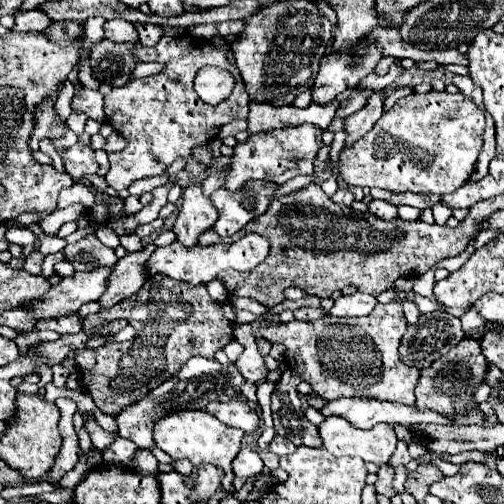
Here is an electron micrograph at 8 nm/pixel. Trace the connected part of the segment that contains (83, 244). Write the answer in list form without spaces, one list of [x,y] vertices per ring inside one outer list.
[[[95,233],[87,235],[85,239],[79,239],[77,243],[71,243],[63,249],[65,261],[69,261],[77,271],[91,271],[101,265],[115,265],[117,255],[113,249],[105,247]]]

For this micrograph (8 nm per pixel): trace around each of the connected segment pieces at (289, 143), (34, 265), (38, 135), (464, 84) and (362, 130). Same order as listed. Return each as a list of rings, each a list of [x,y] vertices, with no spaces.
[[[303,123],[297,127],[283,127],[265,133],[253,133],[247,141],[237,143],[231,155],[231,167],[227,167],[227,189],[235,191],[249,179],[267,179],[275,183],[287,183],[297,175],[313,175],[313,161],[317,159],[319,149],[323,147],[321,141],[323,129],[311,123]]]
[[[35,251],[35,253],[27,255],[23,269],[29,273],[35,273],[35,275],[41,275],[41,261],[43,261],[43,255],[39,251]]]
[[[55,95],[55,99],[51,99],[51,103],[43,103],[43,107],[39,107],[37,127],[31,135],[31,149],[33,151],[39,151],[39,141],[41,139],[45,139],[45,137],[55,139],[55,137],[61,137],[65,133],[65,123],[53,111],[55,101],[57,101],[57,95]]]
[[[455,75],[455,77],[453,77],[453,83],[459,87],[459,91],[461,91],[467,99],[471,99],[481,111],[485,111],[485,109],[483,109],[483,103],[481,103],[481,91],[479,91],[479,87],[475,87],[475,85],[471,83],[469,77],[459,77],[459,75]]]
[[[375,91],[361,111],[357,111],[357,113],[353,113],[353,115],[347,117],[347,121],[345,121],[345,131],[347,131],[345,147],[349,147],[351,143],[355,143],[355,139],[359,139],[361,135],[365,135],[373,127],[373,123],[379,121],[387,95],[389,95],[387,91]]]

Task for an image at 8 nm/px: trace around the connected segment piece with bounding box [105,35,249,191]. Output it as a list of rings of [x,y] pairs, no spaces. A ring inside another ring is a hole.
[[[163,35],[157,45],[143,47],[139,41],[135,43],[133,51],[137,61],[157,61],[163,65],[163,71],[151,75],[147,79],[131,79],[123,87],[113,87],[105,95],[105,117],[115,127],[115,131],[123,133],[129,127],[129,143],[119,153],[109,153],[111,169],[105,175],[109,187],[123,191],[129,183],[151,177],[151,175],[165,175],[167,167],[177,159],[187,159],[187,171],[199,177],[205,167],[191,159],[191,149],[203,143],[209,143],[217,137],[219,127],[233,119],[247,117],[249,111],[249,95],[245,93],[245,83],[239,75],[239,69],[227,61],[227,49],[215,47],[207,39],[197,39],[193,35],[169,37]],[[203,65],[215,65],[221,69],[231,71],[235,77],[235,89],[231,97],[221,101],[219,105],[207,105],[199,99],[193,91],[193,79]]]

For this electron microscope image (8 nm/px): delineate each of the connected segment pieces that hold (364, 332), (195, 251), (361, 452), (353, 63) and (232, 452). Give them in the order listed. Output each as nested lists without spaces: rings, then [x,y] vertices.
[[[401,301],[377,303],[373,313],[363,319],[351,319],[349,323],[325,325],[319,329],[319,321],[297,321],[281,327],[265,327],[261,335],[271,343],[285,345],[283,363],[295,371],[301,381],[311,383],[313,391],[323,399],[341,397],[369,397],[379,401],[399,401],[415,405],[415,383],[419,369],[409,367],[399,357],[399,343],[405,335],[407,321],[403,317]]]
[[[247,233],[233,243],[215,243],[215,245],[207,245],[207,247],[203,247],[199,243],[193,247],[185,247],[179,241],[173,241],[167,247],[157,247],[155,255],[151,255],[151,275],[163,273],[163,275],[171,275],[173,279],[187,281],[191,285],[199,285],[199,283],[209,283],[213,277],[217,277],[225,269],[249,271],[255,265],[259,265],[267,255],[269,255],[267,239],[263,239],[261,235],[255,235],[255,233]]]
[[[331,415],[319,425],[323,449],[335,457],[361,457],[375,465],[387,463],[395,451],[397,437],[393,425],[379,423],[367,431],[353,427],[347,419]]]
[[[381,19],[381,25],[377,25],[367,37],[363,37],[357,45],[351,45],[351,47],[345,47],[345,49],[335,49],[333,53],[327,53],[323,55],[321,59],[321,65],[319,65],[319,73],[317,73],[317,79],[313,83],[313,101],[317,103],[329,103],[333,101],[339,93],[343,93],[345,89],[349,87],[355,87],[357,83],[361,83],[369,73],[375,73],[375,67],[379,63],[379,59],[383,55],[393,55],[397,59],[403,59],[403,57],[411,57],[413,61],[439,61],[441,65],[443,63],[459,63],[459,65],[467,65],[467,57],[461,55],[457,49],[451,49],[451,51],[421,51],[417,47],[413,47],[411,43],[405,43],[401,39],[401,33],[397,31],[397,27],[393,25],[385,25],[383,23],[385,19]]]
[[[175,411],[167,415],[167,419],[161,419],[159,423],[155,423],[155,433],[153,433],[157,447],[169,453],[173,459],[189,459],[195,467],[207,463],[223,469],[225,471],[223,485],[233,483],[235,475],[233,475],[231,463],[241,449],[241,437],[243,437],[243,431],[223,425],[207,411]]]

